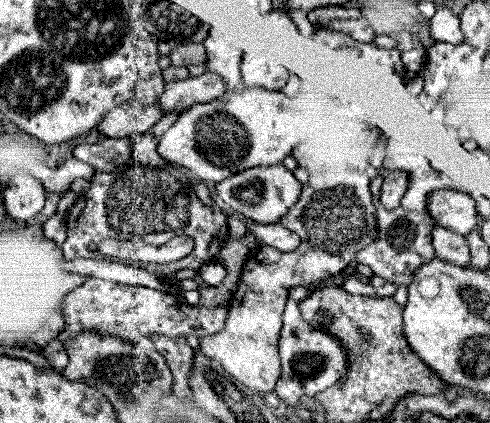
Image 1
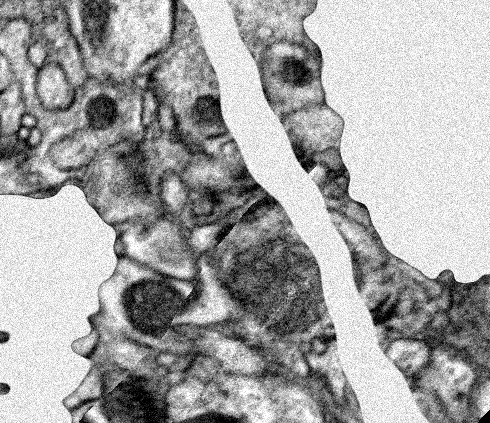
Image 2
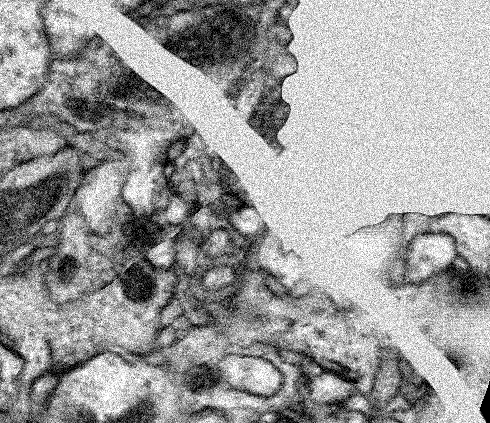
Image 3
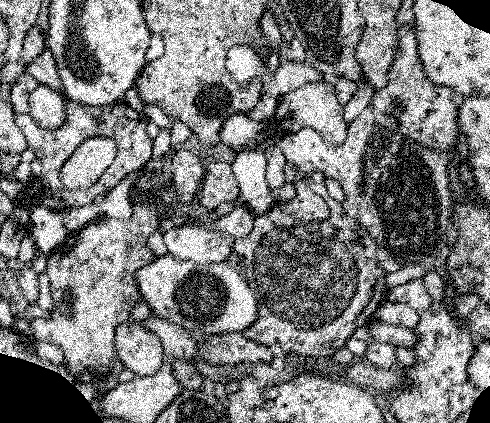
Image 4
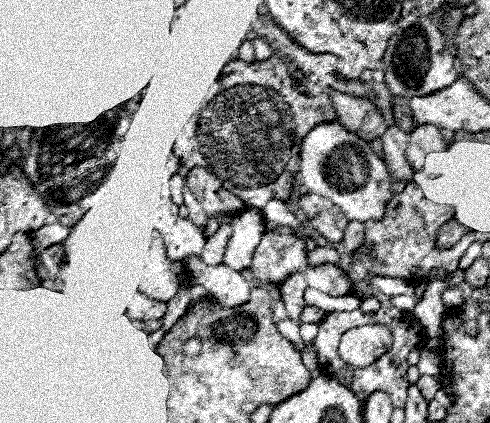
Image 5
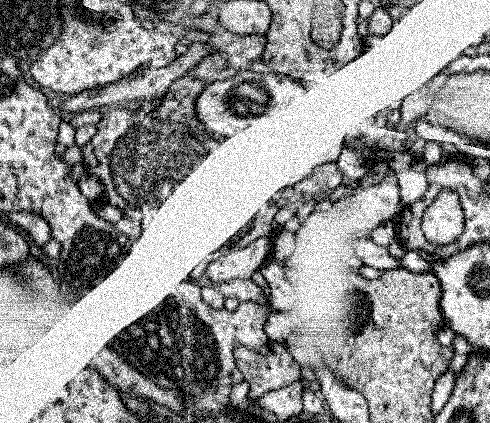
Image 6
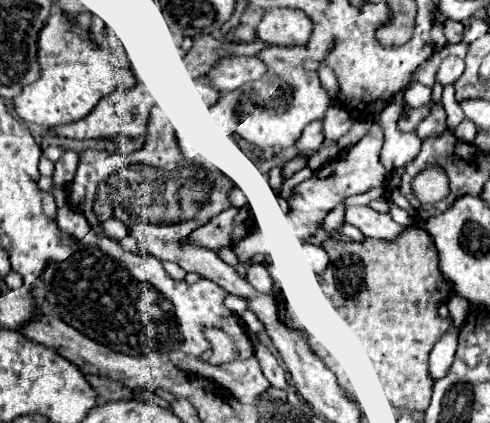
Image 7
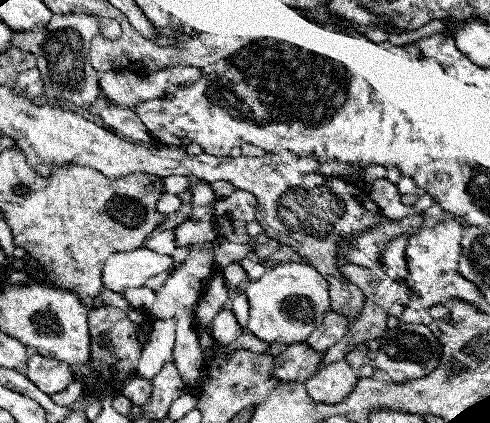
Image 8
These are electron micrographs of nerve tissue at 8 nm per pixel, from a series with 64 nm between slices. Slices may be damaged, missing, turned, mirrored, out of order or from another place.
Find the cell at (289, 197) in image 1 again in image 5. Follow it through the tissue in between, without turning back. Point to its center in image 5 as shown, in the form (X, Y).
(329, 221)

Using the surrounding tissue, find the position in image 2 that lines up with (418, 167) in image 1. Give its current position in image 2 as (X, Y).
(49, 150)

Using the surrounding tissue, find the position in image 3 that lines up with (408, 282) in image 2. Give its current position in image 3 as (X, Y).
(272, 41)

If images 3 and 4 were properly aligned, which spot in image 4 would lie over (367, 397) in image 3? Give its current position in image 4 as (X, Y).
(30, 267)

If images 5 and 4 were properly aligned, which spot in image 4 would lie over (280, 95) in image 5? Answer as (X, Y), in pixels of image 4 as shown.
(299, 325)

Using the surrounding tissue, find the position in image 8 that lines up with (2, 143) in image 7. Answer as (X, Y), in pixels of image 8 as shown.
(456, 176)

